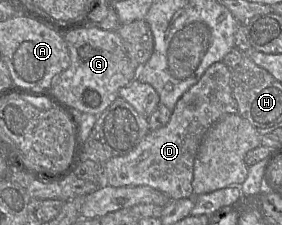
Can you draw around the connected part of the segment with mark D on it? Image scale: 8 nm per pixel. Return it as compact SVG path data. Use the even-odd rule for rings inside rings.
M222 61L215 62L179 98L165 126L149 131L132 151L104 164L107 184L149 186L169 196L170 200L195 197L192 187L194 161L202 138L223 115L235 113L238 107L231 89L231 69Z

